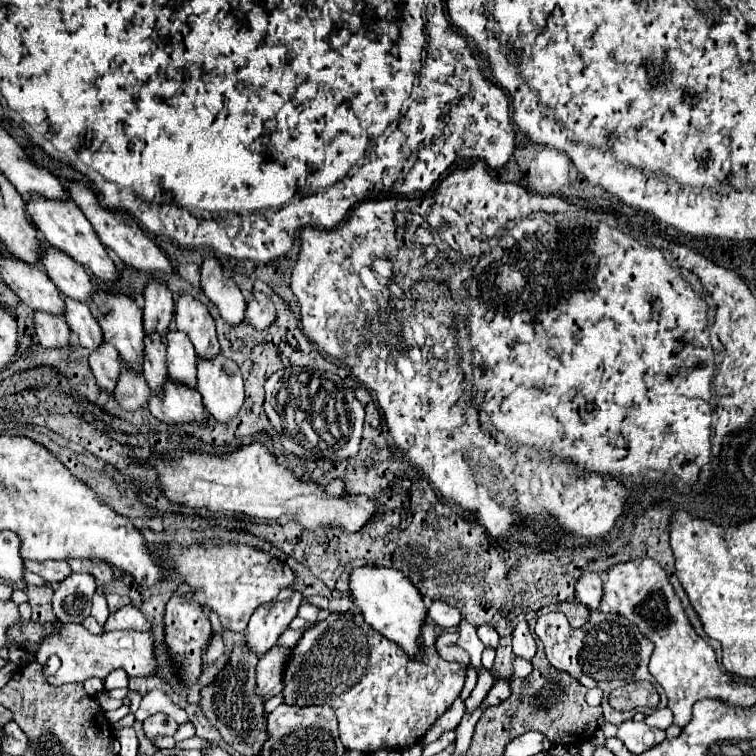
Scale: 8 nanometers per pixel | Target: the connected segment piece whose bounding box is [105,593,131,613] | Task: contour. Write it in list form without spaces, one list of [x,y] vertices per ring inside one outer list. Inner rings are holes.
[[[112,593],[106,595],[105,597],[111,613],[116,612],[121,607],[125,606],[125,604],[131,604],[131,600],[129,600],[129,596],[120,596]]]

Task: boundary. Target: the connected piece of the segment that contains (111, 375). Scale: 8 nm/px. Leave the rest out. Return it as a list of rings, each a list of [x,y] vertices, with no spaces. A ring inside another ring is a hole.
[[[105,342],[101,344],[101,348],[93,350],[89,356],[89,366],[97,378],[97,384],[109,392],[113,392],[115,384],[117,384],[117,376],[121,372],[121,360],[119,360],[119,352],[113,348],[113,344]]]

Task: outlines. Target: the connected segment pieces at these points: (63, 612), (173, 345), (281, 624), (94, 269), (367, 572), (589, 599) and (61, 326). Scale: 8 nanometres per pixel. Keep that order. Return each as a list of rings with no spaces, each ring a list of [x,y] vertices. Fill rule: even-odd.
[[[87,572],[71,574],[59,582],[53,594],[53,612],[63,624],[83,624],[91,612],[91,596],[97,584]]]
[[[169,330],[167,332],[167,368],[169,368],[169,378],[181,384],[187,384],[195,388],[195,364],[197,364],[197,354],[193,350],[191,340],[179,332],[179,330]]]
[[[281,590],[277,600],[271,600],[269,604],[261,604],[245,630],[247,634],[247,646],[257,654],[263,656],[269,648],[277,644],[277,638],[289,628],[291,620],[297,616],[299,604],[303,596],[297,590]]]
[[[29,196],[27,198],[27,212],[29,212],[29,220],[33,220],[35,228],[41,232],[41,236],[51,246],[63,250],[75,262],[89,268],[93,276],[97,276],[101,280],[109,280],[109,282],[119,280],[119,270],[115,268],[109,254],[105,250],[97,252],[97,248],[105,248],[105,246],[101,244],[101,240],[97,238],[97,234],[93,232],[93,228],[89,224],[89,220],[85,218],[81,208],[73,200],[69,200],[69,204],[61,204],[61,200],[45,200],[45,196]]]
[[[361,566],[349,574],[349,594],[353,604],[361,610],[363,620],[385,638],[397,642],[409,656],[419,654],[417,638],[427,616],[427,606],[411,580],[393,568]]]
[[[583,572],[575,584],[575,596],[589,610],[599,608],[599,600],[603,594],[603,576],[597,572]]]
[[[35,312],[33,316],[35,332],[39,336],[39,344],[43,348],[63,348],[69,344],[69,328],[63,318],[47,316],[47,312]]]

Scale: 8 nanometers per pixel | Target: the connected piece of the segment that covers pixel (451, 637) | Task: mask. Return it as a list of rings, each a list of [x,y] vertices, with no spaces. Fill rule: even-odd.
[[[441,634],[439,640],[437,640],[437,652],[441,654],[441,658],[445,660],[455,660],[455,662],[461,662],[461,664],[469,664],[469,654],[457,644],[459,640],[459,634]]]

